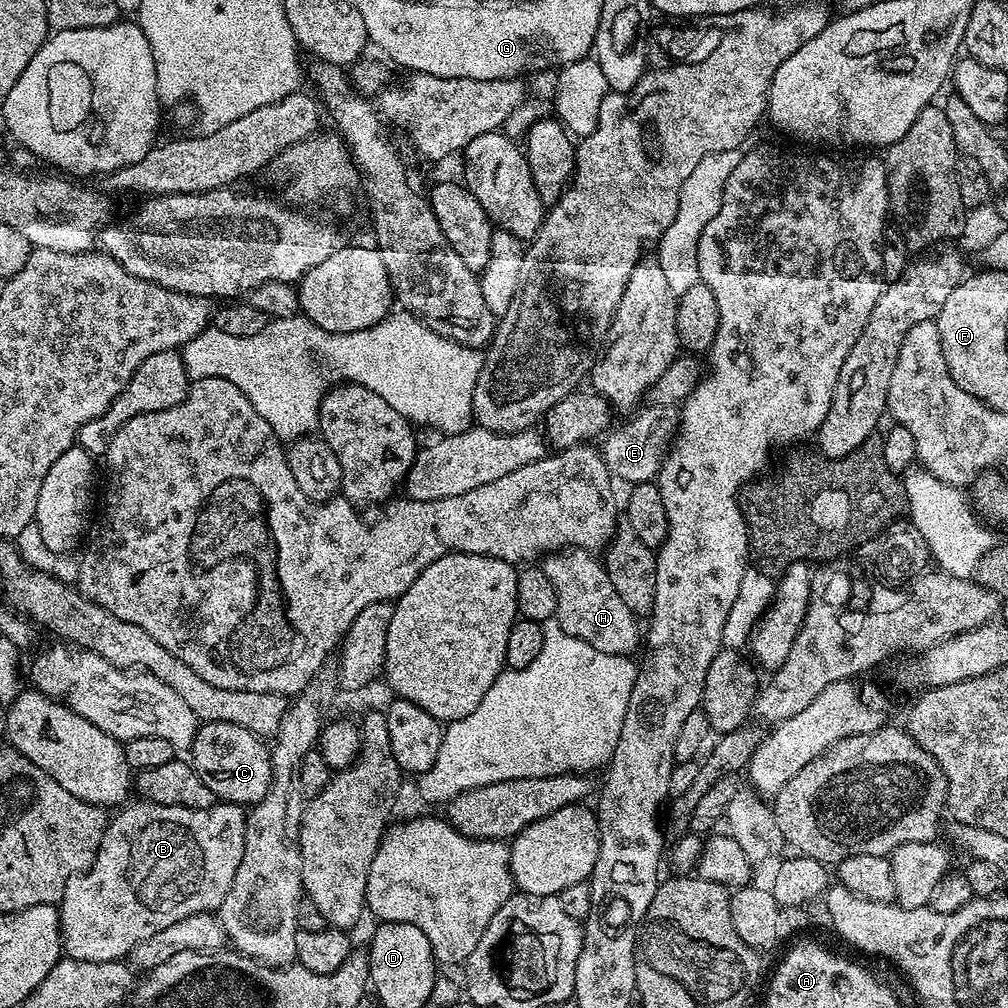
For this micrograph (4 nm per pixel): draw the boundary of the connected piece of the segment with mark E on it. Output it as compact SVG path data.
M641 407L629 424L624 424L621 428L613 427L603 437L604 444L599 445L600 455L603 456L609 472L617 481L625 480L625 485L628 486L646 484L659 477L660 466L664 463L670 441L678 428L678 412L675 407L647 407Z

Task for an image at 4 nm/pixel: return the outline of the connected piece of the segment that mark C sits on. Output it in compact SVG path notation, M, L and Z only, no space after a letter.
M230 722L201 723L197 727L190 749L190 763L198 778L206 782L220 802L251 806L266 798L266 790L270 790L272 785L272 753L269 745L250 730Z

